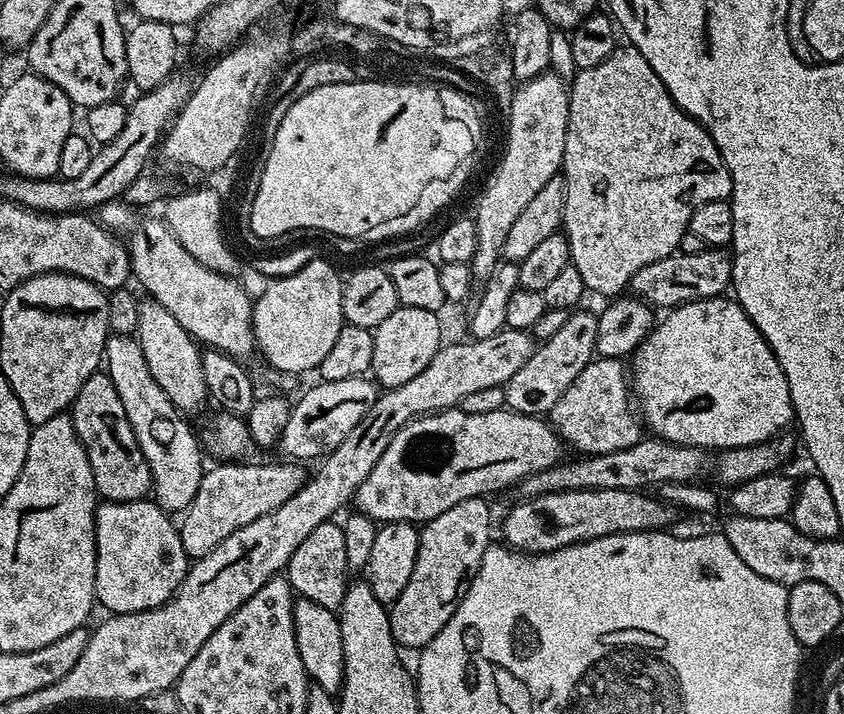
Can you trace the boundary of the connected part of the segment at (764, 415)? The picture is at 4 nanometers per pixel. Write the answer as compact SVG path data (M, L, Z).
M724 294L705 300L687 300L665 311L663 316L664 321L653 327L630 357L630 384L636 387L640 399L639 415L642 420L644 415L643 423L648 423L659 439L701 450L745 448L753 444L753 437L763 437L760 436L763 432L765 437L775 437L780 434L776 432L793 423L786 374L766 338L737 300Z

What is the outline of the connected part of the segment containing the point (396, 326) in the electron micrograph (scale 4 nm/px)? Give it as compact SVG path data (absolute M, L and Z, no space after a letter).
M398 306L390 314L390 318L386 318L386 322L382 322L374 329L370 372L381 389L398 388L410 382L410 378L418 378L418 374L422 374L422 370L430 366L434 354L442 347L440 318L437 313L430 310Z

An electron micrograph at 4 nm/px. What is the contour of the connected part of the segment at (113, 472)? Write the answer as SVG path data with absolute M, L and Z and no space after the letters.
M98 370L78 390L76 400L70 409L72 426L76 431L80 445L84 447L86 458L90 462L90 470L94 474L96 491L105 501L125 504L131 500L143 500L152 492L152 475L150 466L143 457L142 450L139 449L138 439L134 430L130 426L130 421L126 418L125 407L122 406L121 399L114 388L114 382L108 376L107 371Z

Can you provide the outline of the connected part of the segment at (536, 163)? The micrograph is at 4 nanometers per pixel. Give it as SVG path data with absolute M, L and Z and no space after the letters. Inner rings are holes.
M553 74L530 80L515 91L512 109L506 116L508 145L504 148L504 157L474 213L478 246L470 265L473 277L484 278L496 272L510 226L514 226L518 214L526 210L526 202L532 201L534 194L561 171L568 129L568 93L565 83Z

